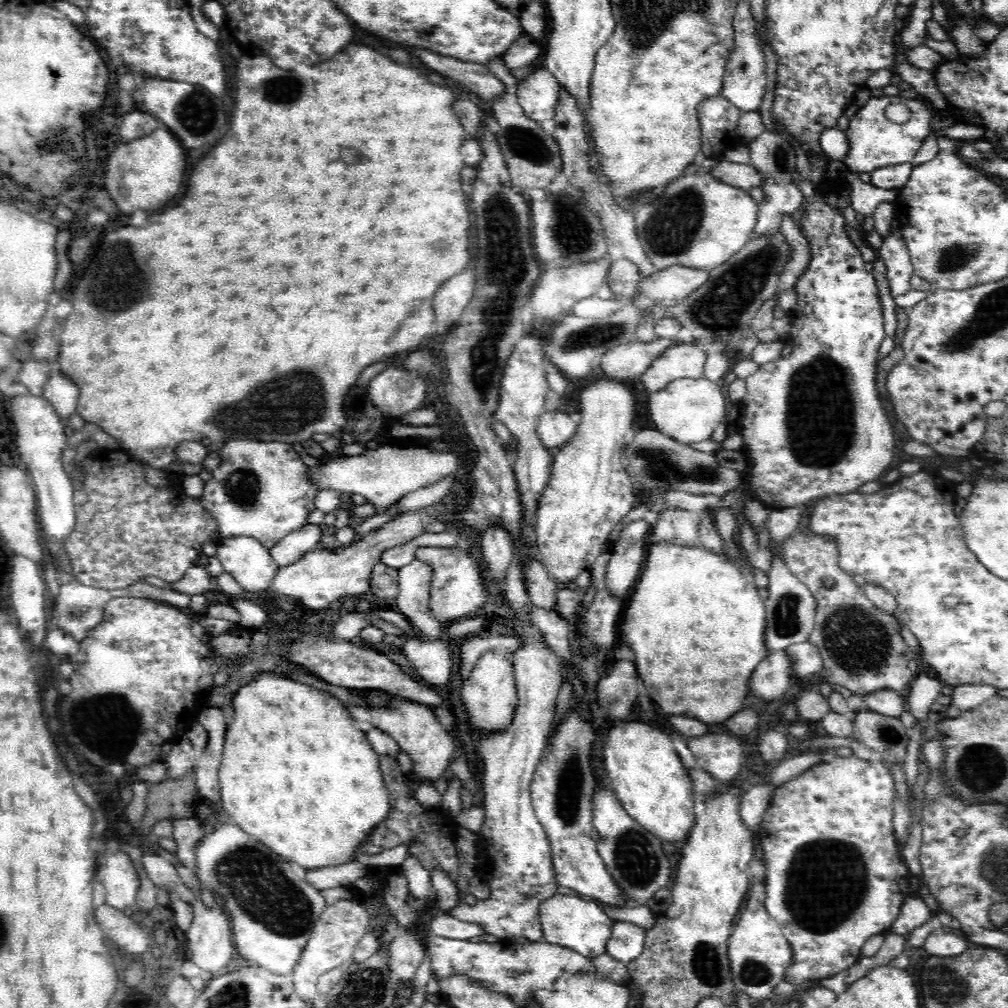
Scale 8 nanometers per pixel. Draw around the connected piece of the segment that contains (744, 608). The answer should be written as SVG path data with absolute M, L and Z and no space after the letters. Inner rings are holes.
M652 542L647 549L647 558L645 566L641 572L640 579L627 595L626 609L622 624L619 628L618 643L625 644L630 642L634 648L634 662L638 668L640 678L644 680L648 692L652 694L652 700L662 706L662 710L666 714L688 714L700 722L706 722L710 726L718 726L722 722L726 722L728 718L732 718L736 712L748 709L746 706L746 698L750 696L750 678L755 672L756 666L767 657L769 650L767 648L766 632L767 632L767 610L765 609L764 600L758 595L758 587L754 584L752 578L746 572L746 566L736 562L726 552L724 554L714 554L701 546L676 546L669 542Z

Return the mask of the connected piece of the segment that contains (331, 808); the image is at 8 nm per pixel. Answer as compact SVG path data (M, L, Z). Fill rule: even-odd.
M280 673L256 674L250 682L238 689L232 699L232 706L234 706L234 722L228 728L228 734L225 734L224 758L219 768L220 801L222 808L232 816L231 822L236 822L246 834L252 834L270 850L280 854L286 862L296 862L304 868L322 868L322 866L352 862L354 854L358 854L358 848L366 844L367 838L376 828L376 823L382 822L389 813L389 796L379 765L379 755L374 752L367 739L367 733L353 726L354 719L349 716L347 708L339 699L328 692L294 681Z

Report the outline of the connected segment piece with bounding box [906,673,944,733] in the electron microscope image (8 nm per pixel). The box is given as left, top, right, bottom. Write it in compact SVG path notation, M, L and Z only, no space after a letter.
M926 673L917 674L910 688L906 701L906 710L909 710L915 717L916 723L920 723L922 733L928 727L928 713L931 705L936 702L936 697L942 692L944 683Z

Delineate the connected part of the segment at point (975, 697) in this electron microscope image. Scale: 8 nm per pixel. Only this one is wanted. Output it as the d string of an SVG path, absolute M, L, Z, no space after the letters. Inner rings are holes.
M991 684L960 685L953 687L951 694L952 703L946 714L949 718L956 718L964 711L980 705L988 698L993 698L998 692L998 687Z

